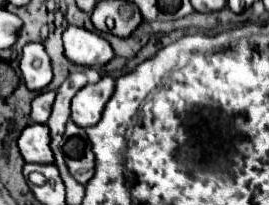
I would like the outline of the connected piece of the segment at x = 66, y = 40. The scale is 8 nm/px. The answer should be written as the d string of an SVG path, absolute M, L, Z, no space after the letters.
M73 25L67 27L63 33L63 47L65 57L75 65L103 67L107 61L113 59L113 49L109 41L105 41L93 31Z

